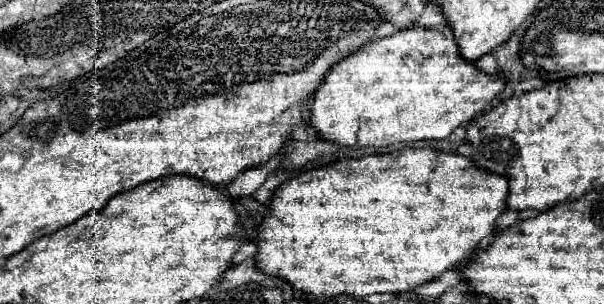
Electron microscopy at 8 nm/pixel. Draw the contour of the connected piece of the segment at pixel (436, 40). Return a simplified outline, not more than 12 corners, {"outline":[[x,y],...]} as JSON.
{"outline":[[449,26],[339,60],[309,126],[343,148],[443,140],[505,80]]}

